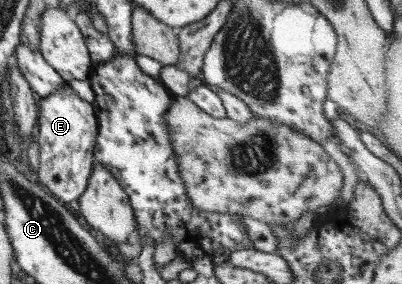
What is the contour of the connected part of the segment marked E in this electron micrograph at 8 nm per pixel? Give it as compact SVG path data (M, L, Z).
M69 87L54 90L46 98L37 98L38 170L37 182L63 204L77 201L84 192L90 176L94 158L93 148L97 133L97 122L93 106L78 98Z

